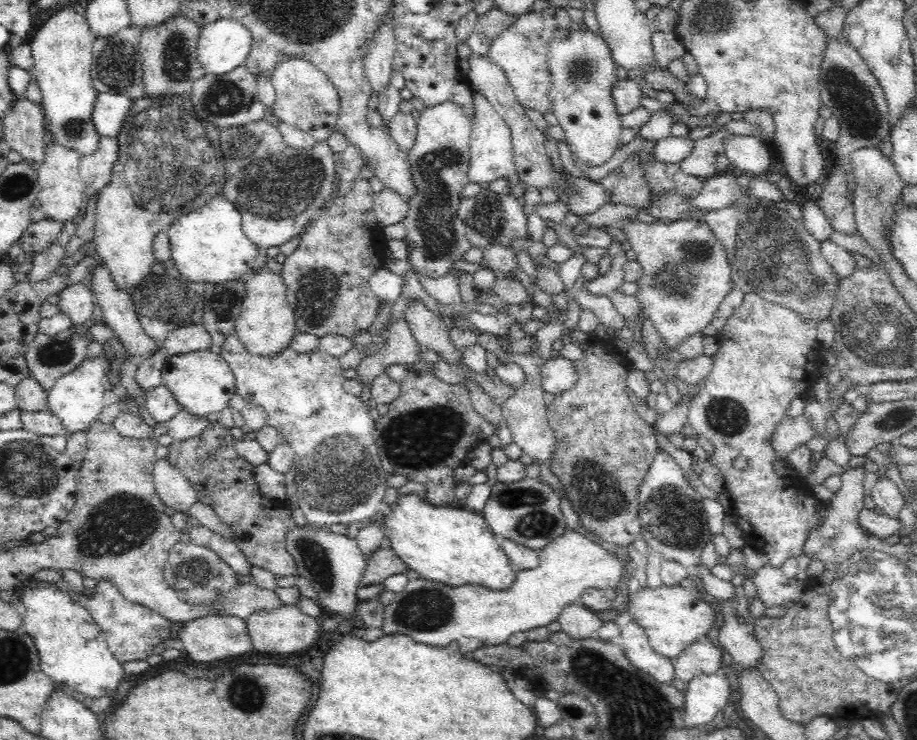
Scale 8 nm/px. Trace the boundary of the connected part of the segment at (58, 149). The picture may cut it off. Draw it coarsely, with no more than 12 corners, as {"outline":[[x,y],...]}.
{"outline":[[47,144],[37,169],[45,218],[72,221],[85,202],[82,156]]}

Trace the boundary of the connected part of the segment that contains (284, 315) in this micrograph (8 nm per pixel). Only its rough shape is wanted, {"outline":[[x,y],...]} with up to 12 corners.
{"outline":[[281,275],[242,283],[235,336],[250,355],[284,351],[297,330]]}

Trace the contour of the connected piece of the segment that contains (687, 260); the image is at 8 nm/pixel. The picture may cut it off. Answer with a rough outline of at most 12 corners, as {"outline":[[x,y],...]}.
{"outline":[[702,220],[626,221],[635,296],[664,352],[734,286]]}

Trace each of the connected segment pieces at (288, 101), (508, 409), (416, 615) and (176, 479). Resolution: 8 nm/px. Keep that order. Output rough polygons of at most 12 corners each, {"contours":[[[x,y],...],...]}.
{"contours":[[[302,58],[269,78],[274,116],[328,141],[337,132],[339,94]],[[497,338],[480,346],[522,368],[525,382],[501,406],[512,441],[533,460],[550,463],[554,433],[543,400],[537,351],[505,356]],[[578,531],[494,591],[410,580],[381,629],[470,657],[547,627],[622,562]],[[167,458],[153,483],[164,506],[185,512],[196,503],[192,483]]]}

